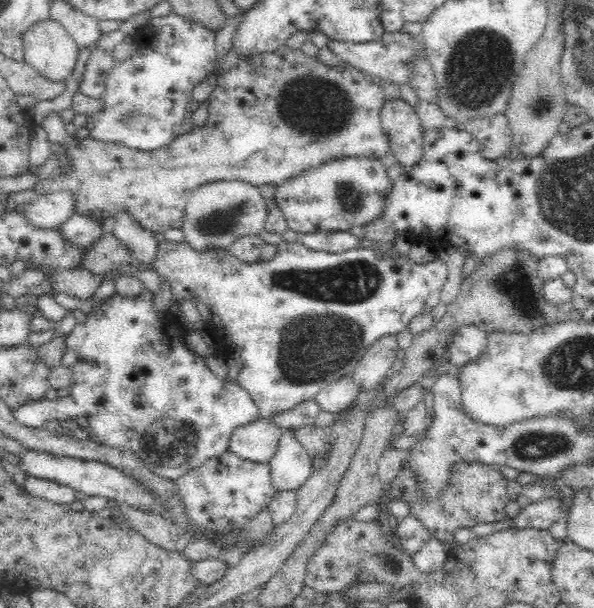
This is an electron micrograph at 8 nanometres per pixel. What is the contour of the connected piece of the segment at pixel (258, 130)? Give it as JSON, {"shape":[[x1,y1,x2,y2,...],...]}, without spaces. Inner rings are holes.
{"shape":[[286,45,280,46,277,50,271,52,262,52,261,54,242,57,239,64,235,68,231,68,229,72,221,74,217,78,216,87,209,96,209,116,207,122,203,126,193,126,190,132,183,132,179,134,171,143,162,148,157,148,153,151,137,151,124,145,117,143,104,142,103,140,95,140,91,137,83,139,77,138,75,144,71,146,64,143,63,149,65,153,65,164,58,158,58,154,51,154,45,164,41,166,33,166,29,168,28,172,35,175,37,182,32,186,35,194,51,194,51,192,68,192,74,198,74,214,82,214,83,216,94,216,104,228,110,231,112,219,117,216,117,212,123,214,130,214,132,219,141,226,143,231,149,231,153,235,163,234,167,230,173,228,182,228,183,220,185,220,185,208,192,192,207,183,217,183,223,180,242,181,253,186,265,186,265,184,272,184,279,186,305,175,309,170,319,167,323,164,328,164,333,160,363,157,367,159,380,160,386,157,390,151,389,138,386,131,383,129,380,115,385,104,384,92,377,85,375,79,372,79,367,73,357,72,353,66,347,63,340,63,337,65,325,65,319,61,317,56,306,55,302,49,291,50]]}

